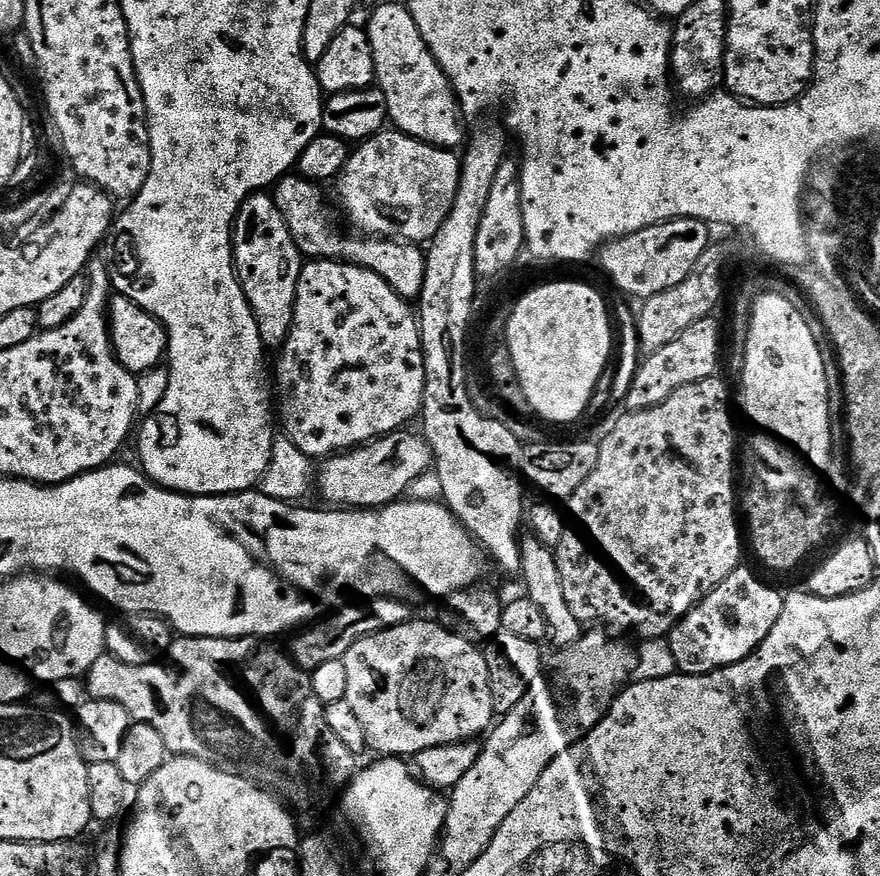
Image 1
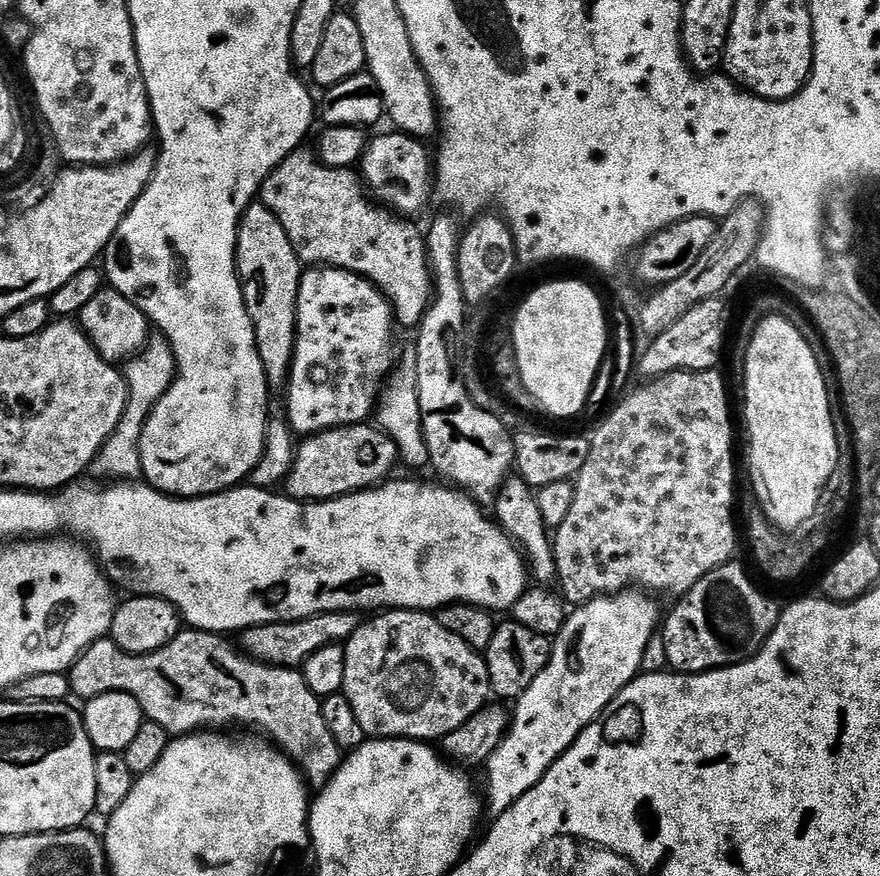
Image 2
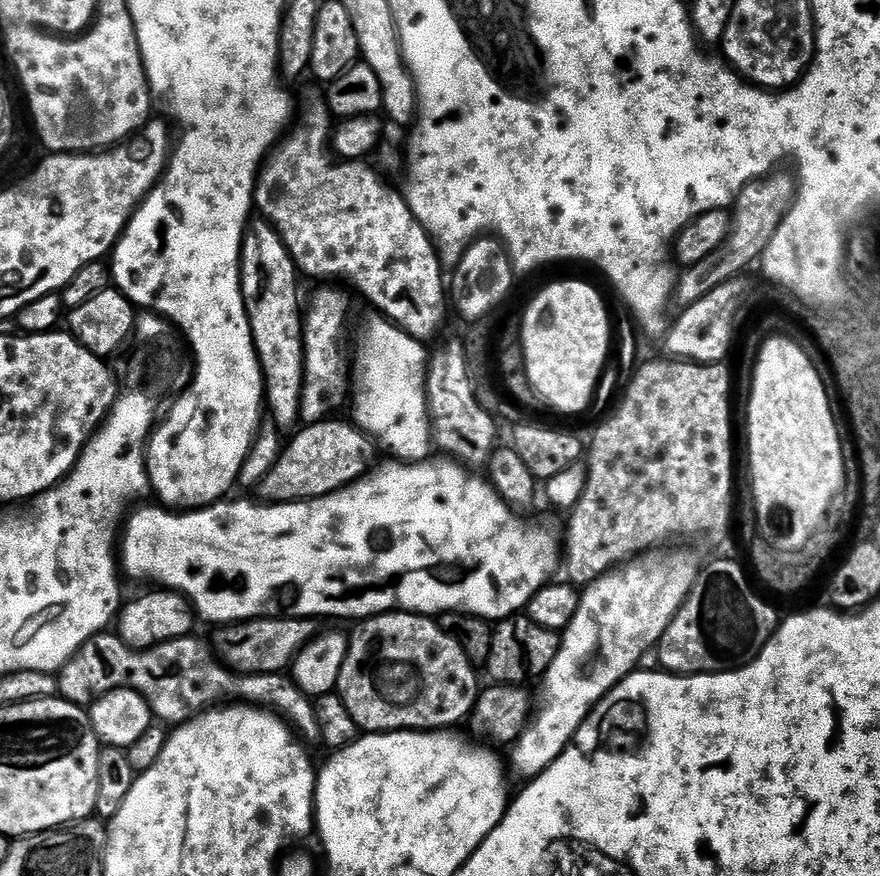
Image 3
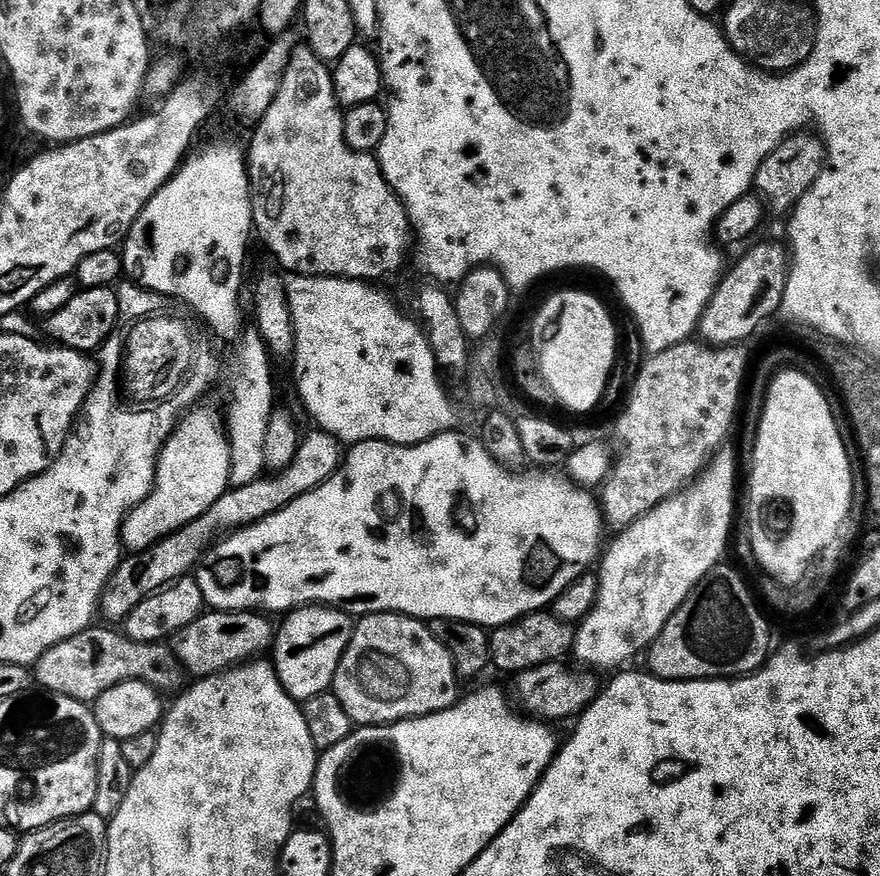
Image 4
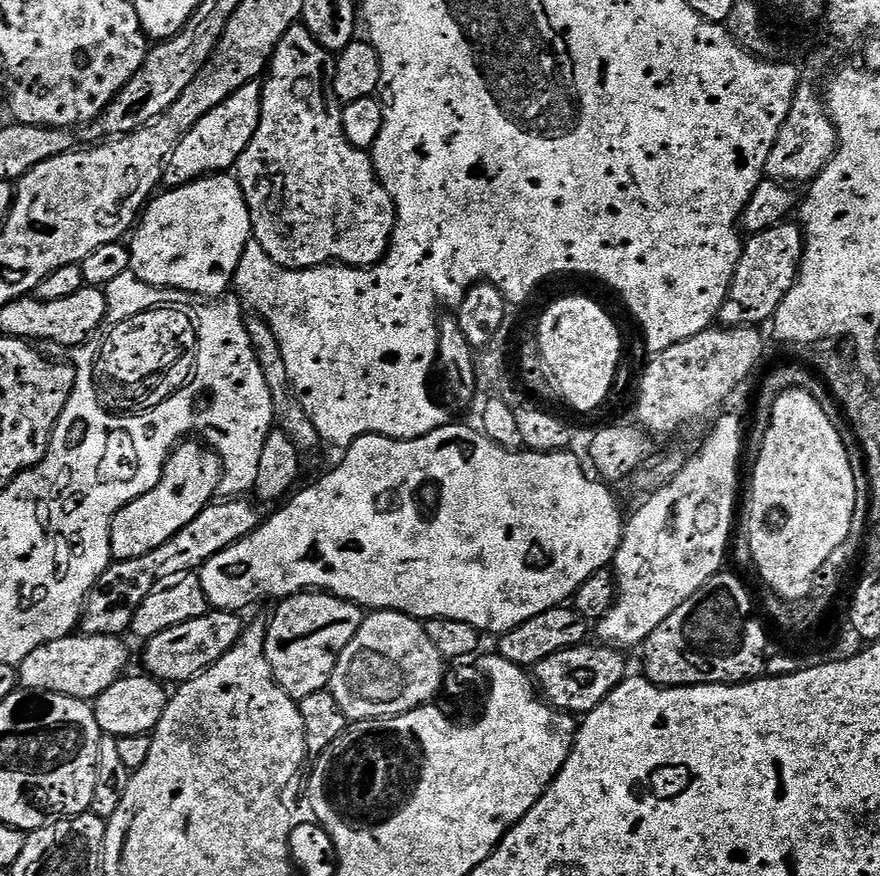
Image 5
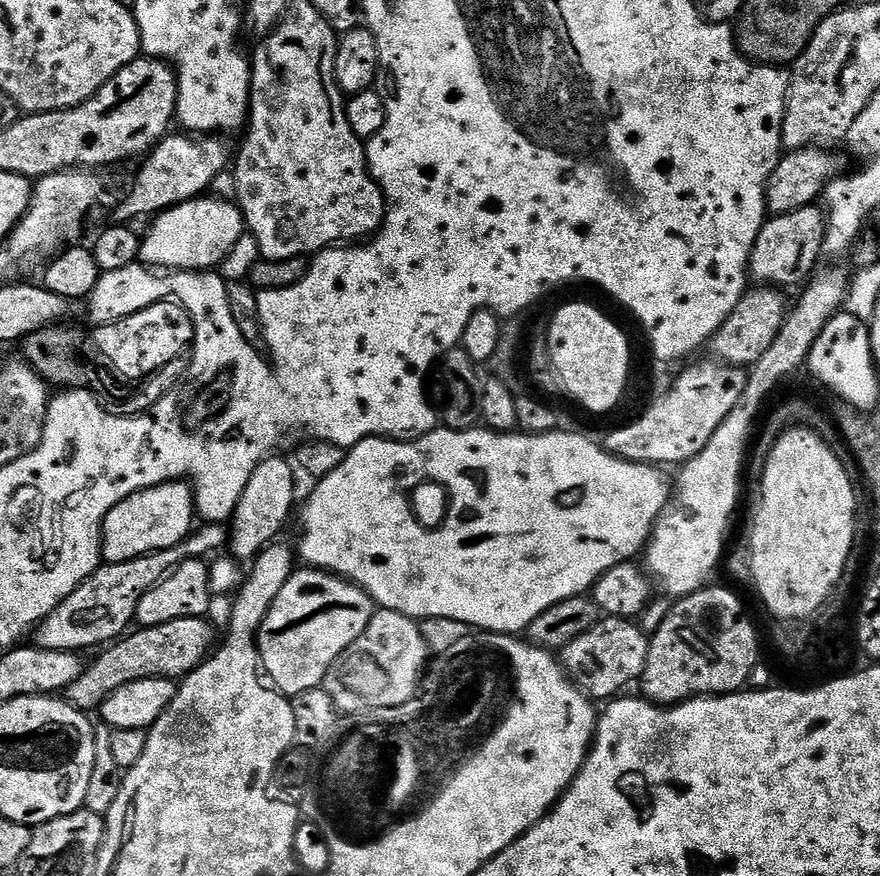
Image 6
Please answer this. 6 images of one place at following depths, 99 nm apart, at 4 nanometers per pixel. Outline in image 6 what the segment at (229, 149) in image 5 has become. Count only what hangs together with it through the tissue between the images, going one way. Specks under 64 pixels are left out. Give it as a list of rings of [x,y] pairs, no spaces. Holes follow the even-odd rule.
[[[169,134],[152,149],[150,155],[143,161],[144,165],[140,168],[140,177],[136,180],[136,185],[132,188],[132,193],[124,200],[124,205],[120,208],[121,221],[132,222],[135,216],[155,217],[157,214],[164,212],[167,208],[173,208],[175,204],[181,204],[187,200],[197,199],[209,191],[208,188],[224,172],[224,167],[229,167],[230,156],[228,160],[228,148],[212,134],[204,134],[199,138],[193,138],[188,134]]]

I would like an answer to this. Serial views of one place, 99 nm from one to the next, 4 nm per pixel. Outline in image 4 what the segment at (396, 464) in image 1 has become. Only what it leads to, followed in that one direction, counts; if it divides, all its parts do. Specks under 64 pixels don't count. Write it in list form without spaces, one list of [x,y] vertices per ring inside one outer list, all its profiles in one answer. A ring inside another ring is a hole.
[[[312,430],[309,436],[307,433],[301,439],[298,454],[294,454],[290,466],[280,472],[261,475],[259,480],[241,488],[232,488],[222,498],[218,498],[218,502],[214,502],[214,506],[210,506],[206,514],[202,514],[185,528],[179,528],[173,536],[160,540],[153,548],[147,548],[144,552],[125,555],[116,567],[116,573],[108,581],[108,587],[104,589],[102,616],[116,622],[124,621],[130,610],[138,606],[138,602],[189,575],[204,559],[217,538],[223,537],[229,530],[257,524],[262,518],[290,506],[290,502],[302,498],[302,494],[310,494],[310,490],[322,486],[322,482],[329,480],[340,469],[345,455],[341,441],[329,432]]]

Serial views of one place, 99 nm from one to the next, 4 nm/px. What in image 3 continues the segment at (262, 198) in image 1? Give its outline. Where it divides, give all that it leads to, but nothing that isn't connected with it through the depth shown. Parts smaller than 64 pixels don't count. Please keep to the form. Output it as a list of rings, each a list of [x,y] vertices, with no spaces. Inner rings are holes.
[[[253,219],[240,248],[240,289],[244,295],[244,309],[250,322],[256,357],[264,372],[266,412],[272,415],[269,416],[271,423],[284,434],[291,433],[301,423],[300,395],[305,377],[304,316],[296,276],[297,266],[280,235],[267,220]]]

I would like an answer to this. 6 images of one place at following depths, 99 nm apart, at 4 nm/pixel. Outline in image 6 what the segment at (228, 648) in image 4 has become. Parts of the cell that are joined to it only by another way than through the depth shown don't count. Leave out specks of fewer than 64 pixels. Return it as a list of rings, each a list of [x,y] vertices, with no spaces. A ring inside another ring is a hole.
[[[199,616],[182,618],[174,622],[162,622],[162,626],[137,627],[131,634],[121,636],[119,640],[107,645],[99,653],[101,656],[96,662],[93,665],[91,663],[66,689],[68,703],[82,712],[92,714],[104,705],[106,698],[110,698],[114,690],[130,682],[146,678],[177,682],[183,680],[208,659],[217,643],[216,632],[207,624],[208,622]]]

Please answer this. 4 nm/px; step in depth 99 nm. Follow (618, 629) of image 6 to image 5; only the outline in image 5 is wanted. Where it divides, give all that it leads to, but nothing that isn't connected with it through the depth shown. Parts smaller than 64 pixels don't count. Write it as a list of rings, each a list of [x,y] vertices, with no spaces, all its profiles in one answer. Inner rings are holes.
[[[585,642],[576,648],[550,654],[550,658],[542,658],[542,662],[534,665],[534,680],[543,699],[553,708],[580,718],[593,712],[629,675],[625,653],[619,647],[592,643]]]

